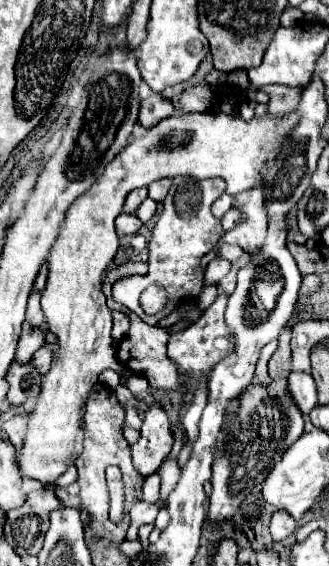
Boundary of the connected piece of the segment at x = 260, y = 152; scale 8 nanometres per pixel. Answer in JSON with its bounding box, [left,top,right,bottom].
[17,112,299,484]

